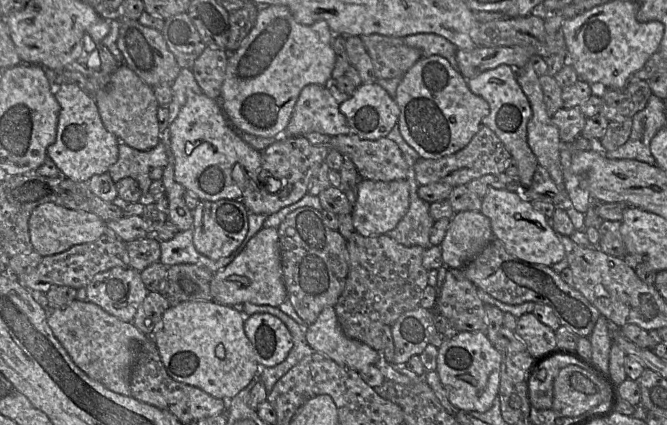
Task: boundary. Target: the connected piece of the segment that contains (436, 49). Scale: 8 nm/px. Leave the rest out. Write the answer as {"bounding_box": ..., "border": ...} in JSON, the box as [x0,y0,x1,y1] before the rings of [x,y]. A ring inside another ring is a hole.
{"bounding_box":[403,33,458,70],"border":[[[418,33],[403,37],[404,42],[421,51],[422,57],[439,55],[446,58],[458,70],[456,54],[458,48],[446,38],[434,33]]]}

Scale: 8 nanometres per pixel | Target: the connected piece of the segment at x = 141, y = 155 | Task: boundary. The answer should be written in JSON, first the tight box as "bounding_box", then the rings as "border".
{"bounding_box":[108,141,168,202],"border":[[[160,141],[150,150],[137,150],[123,142],[118,144],[119,155],[108,174],[116,183],[122,178],[135,179],[142,191],[141,202],[154,201],[149,197],[149,187],[152,183],[150,172],[155,167],[165,167],[168,164],[168,155],[164,144]]]}

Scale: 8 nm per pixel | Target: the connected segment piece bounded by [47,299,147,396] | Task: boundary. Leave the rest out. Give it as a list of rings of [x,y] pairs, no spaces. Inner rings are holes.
[[[78,299],[62,308],[49,308],[47,322],[72,361],[87,376],[115,393],[131,396],[130,376],[138,344],[147,337],[132,322],[123,322],[100,306]]]

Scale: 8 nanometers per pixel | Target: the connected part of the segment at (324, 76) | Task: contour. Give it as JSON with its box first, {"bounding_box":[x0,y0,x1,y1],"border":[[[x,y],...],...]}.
{"bounding_box":[220,6,335,137],"border":[[[285,6],[260,7],[256,22],[241,46],[234,53],[228,53],[220,101],[233,128],[260,137],[282,136],[301,90],[309,84],[325,86],[331,83],[335,63],[332,40],[333,33],[324,20],[303,25],[295,21]]]}

